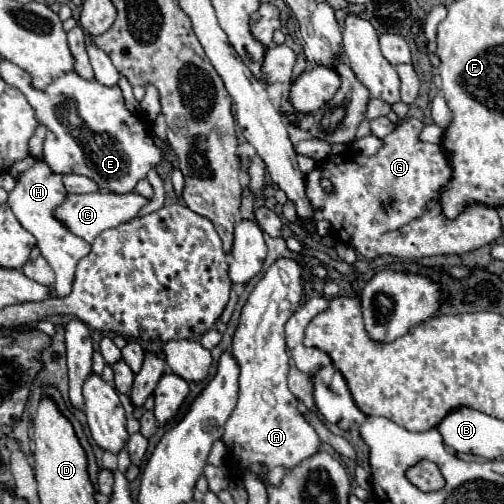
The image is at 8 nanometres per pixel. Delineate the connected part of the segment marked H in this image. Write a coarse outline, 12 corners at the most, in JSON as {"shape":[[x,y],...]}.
{"shape":[[35,160],[9,192],[9,208],[35,236],[71,294],[77,262],[91,246],[53,216],[65,200],[61,174]]}

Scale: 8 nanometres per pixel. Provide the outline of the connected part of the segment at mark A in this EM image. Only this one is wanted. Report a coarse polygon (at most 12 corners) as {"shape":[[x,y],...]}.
{"shape":[[279,258],[233,336],[239,402],[221,440],[279,486],[317,454],[287,388],[301,266]]}

